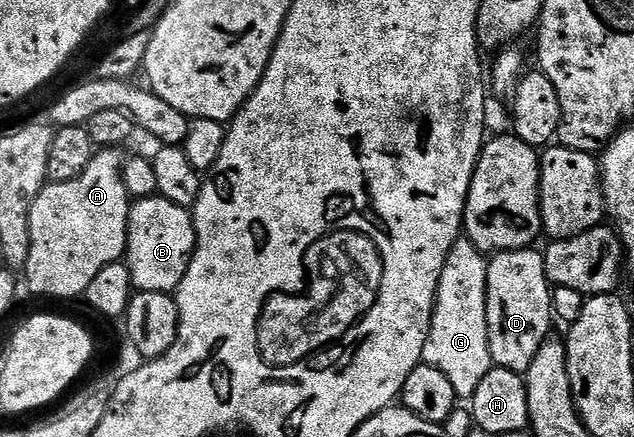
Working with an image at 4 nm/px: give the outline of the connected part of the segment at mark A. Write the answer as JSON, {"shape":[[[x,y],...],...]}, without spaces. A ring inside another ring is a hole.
{"shape":[[[117,148],[98,149],[91,164],[75,180],[49,182],[39,192],[29,213],[31,252],[23,271],[31,293],[80,299],[107,264],[126,257],[131,199],[121,177],[121,153]]]}

